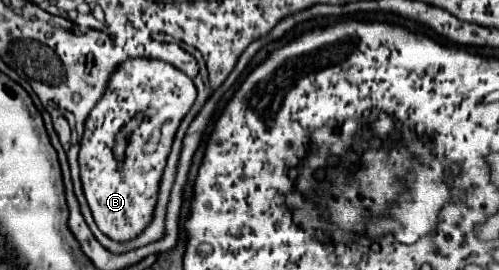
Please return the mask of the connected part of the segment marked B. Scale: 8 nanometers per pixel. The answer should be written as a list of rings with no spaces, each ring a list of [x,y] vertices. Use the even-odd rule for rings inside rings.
[[[131,59],[127,63],[123,63],[111,77],[109,89],[105,93],[105,97],[95,105],[95,109],[91,111],[91,115],[85,121],[85,135],[81,139],[81,151],[79,151],[79,165],[81,165],[81,181],[83,181],[83,191],[87,197],[87,203],[93,211],[93,219],[97,223],[97,227],[113,241],[131,241],[135,237],[139,237],[149,223],[153,221],[153,211],[157,205],[157,195],[159,195],[159,185],[161,185],[161,175],[165,171],[167,165],[167,157],[171,153],[171,145],[175,139],[175,133],[183,121],[183,117],[189,113],[189,109],[195,103],[195,85],[191,83],[191,79],[181,73],[179,69],[175,69],[169,63],[163,61],[153,61],[153,59]],[[135,115],[143,115],[141,125],[137,127],[137,131],[131,135],[131,147],[127,149],[125,155],[125,169],[119,171],[119,161],[113,155],[113,147],[115,147],[115,135],[135,117]],[[159,129],[159,143],[157,149],[153,153],[145,153],[145,143],[149,141],[151,133]]]

